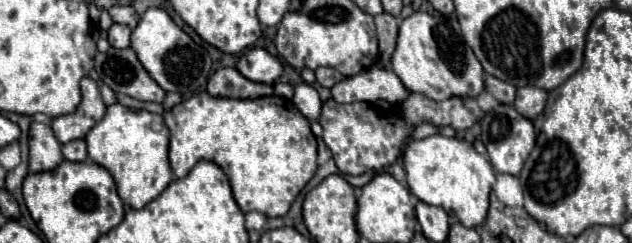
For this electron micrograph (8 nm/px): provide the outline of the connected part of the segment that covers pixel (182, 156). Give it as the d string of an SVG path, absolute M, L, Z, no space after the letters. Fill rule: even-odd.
M208 92L194 94L170 112L164 114L166 126L170 130L170 164L178 178L184 178L198 160L210 160L218 164L230 178L234 200L242 212L262 212L268 218L284 216L290 204L308 184L316 172L316 138L310 130L308 118L294 106L292 100L280 96L264 96L256 100L234 100L234 98L214 98Z

